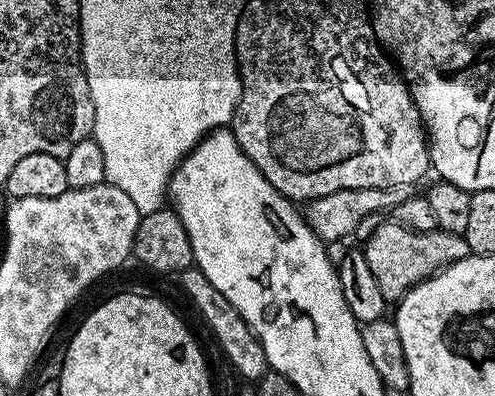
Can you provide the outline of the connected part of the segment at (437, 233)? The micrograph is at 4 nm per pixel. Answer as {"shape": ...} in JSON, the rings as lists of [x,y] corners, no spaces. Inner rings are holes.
{"shape":[[[390,223],[382,224],[368,235],[367,245],[364,244],[362,250],[365,263],[369,263],[369,271],[373,271],[381,287],[381,295],[385,295],[389,303],[398,302],[411,288],[420,285],[426,277],[435,276],[445,266],[472,256],[469,243],[462,233],[450,233],[437,228],[418,233]]]}

